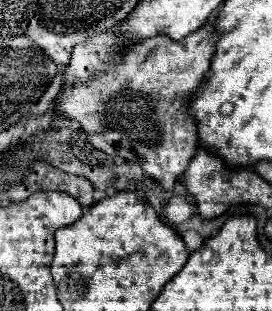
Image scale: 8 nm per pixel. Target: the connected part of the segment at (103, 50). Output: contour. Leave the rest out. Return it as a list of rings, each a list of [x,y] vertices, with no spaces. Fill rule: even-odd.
[[[207,21],[203,29],[191,33],[187,39],[179,43],[167,39],[165,35],[159,35],[149,41],[131,45],[121,55],[121,65],[115,65],[113,71],[105,71],[109,67],[107,61],[111,59],[109,51],[115,49],[119,33],[115,29],[109,29],[99,35],[93,35],[83,45],[75,47],[65,87],[53,105],[61,115],[65,115],[67,119],[77,119],[83,125],[83,131],[89,135],[89,143],[95,149],[107,155],[123,157],[125,161],[139,163],[147,175],[161,183],[163,191],[169,191],[173,189],[175,181],[183,177],[185,167],[197,151],[197,127],[195,119],[187,113],[187,103],[189,95],[199,87],[203,75],[209,71],[209,61],[215,53],[213,47],[217,37],[219,35],[215,35],[213,21]]]

